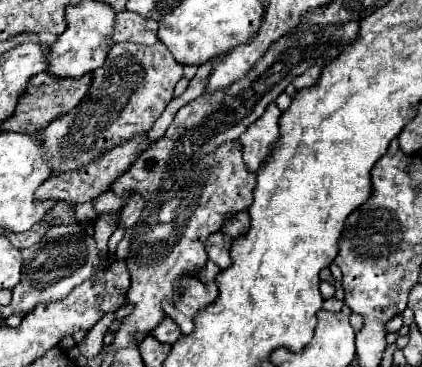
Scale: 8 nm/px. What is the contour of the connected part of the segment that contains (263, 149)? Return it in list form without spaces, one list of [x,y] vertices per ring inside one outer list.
[[[270,102],[268,110],[256,122],[252,122],[252,126],[248,126],[248,130],[240,136],[240,142],[244,146],[244,162],[252,172],[260,168],[262,160],[270,152],[270,144],[274,144],[280,136],[278,130],[280,114],[282,112],[278,110],[276,102]]]

